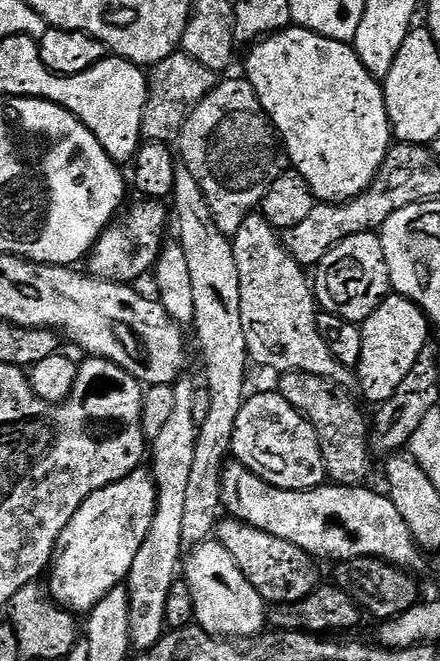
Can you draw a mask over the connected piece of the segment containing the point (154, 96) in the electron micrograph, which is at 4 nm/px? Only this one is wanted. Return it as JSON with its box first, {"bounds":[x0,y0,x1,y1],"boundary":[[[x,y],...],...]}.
{"bounds":[142,50,220,143],"boundary":[[[177,50],[164,60],[157,61],[148,74],[148,111],[145,111],[142,120],[142,137],[145,141],[158,141],[162,143],[171,143],[175,141],[180,130],[180,116],[177,116],[177,108],[172,101],[176,94],[184,94],[189,98],[189,103],[195,104],[203,99],[220,81],[211,65],[198,60],[196,57]]]}

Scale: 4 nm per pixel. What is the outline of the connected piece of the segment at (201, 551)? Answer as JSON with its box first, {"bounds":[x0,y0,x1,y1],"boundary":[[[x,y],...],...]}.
{"bounds":[182,538,268,640],"boundary":[[[217,538],[195,543],[189,550],[191,551],[184,560],[184,572],[182,568],[182,580],[184,576],[184,582],[192,593],[191,607],[195,625],[212,635],[240,640],[261,635],[267,627],[268,604],[244,576],[231,552]]]}

